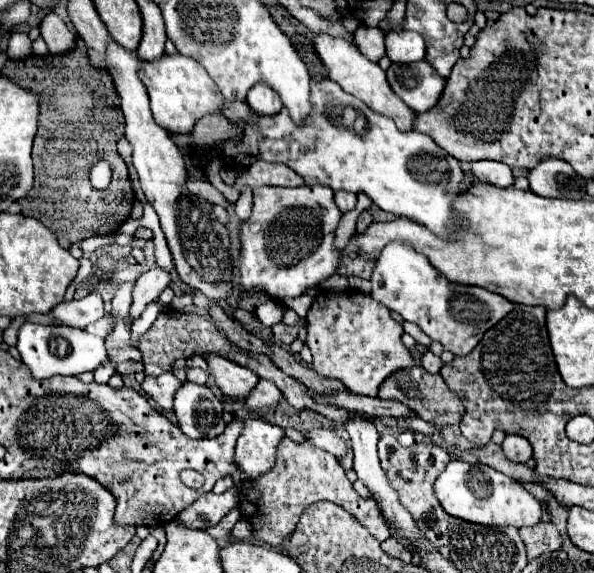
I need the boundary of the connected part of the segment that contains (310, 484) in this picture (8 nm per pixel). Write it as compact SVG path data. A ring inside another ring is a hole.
M289 437L281 439L277 447L275 467L259 475L257 479L247 479L245 487L239 489L239 509L243 519L251 525L253 537L259 541L265 541L271 547L283 545L283 541L293 533L301 513L311 503L317 503L323 499L349 511L363 527L369 529L369 533L379 543L391 537L389 527L385 527L385 519L381 515L377 501L371 497L363 499L359 493L355 493L353 483L347 479L339 461L331 453L317 449L309 441L295 443Z

